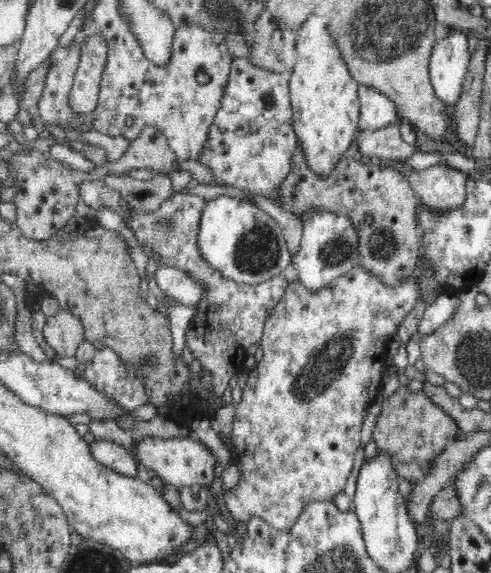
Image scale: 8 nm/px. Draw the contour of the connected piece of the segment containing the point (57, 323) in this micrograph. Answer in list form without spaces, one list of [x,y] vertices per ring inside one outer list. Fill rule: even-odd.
[[[61,311],[58,315],[47,318],[43,336],[59,359],[74,359],[78,346],[85,339],[85,331],[77,315]]]

